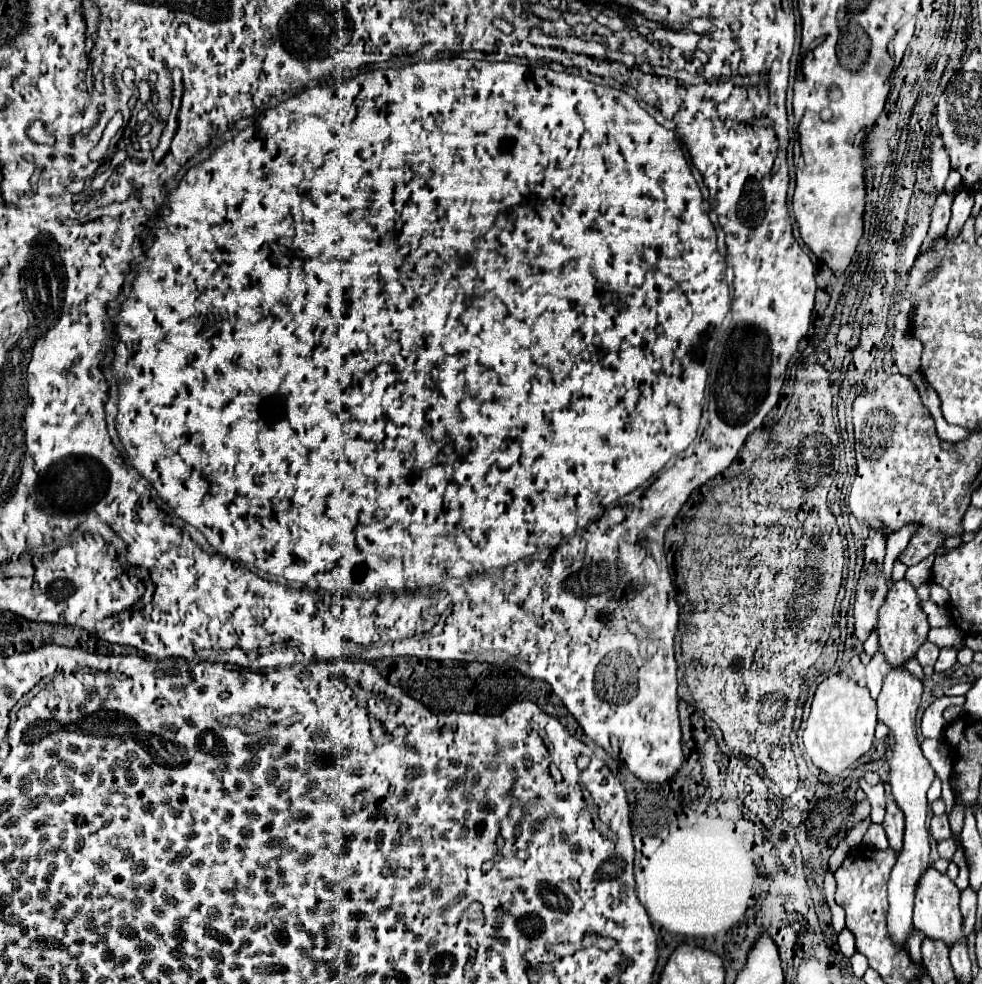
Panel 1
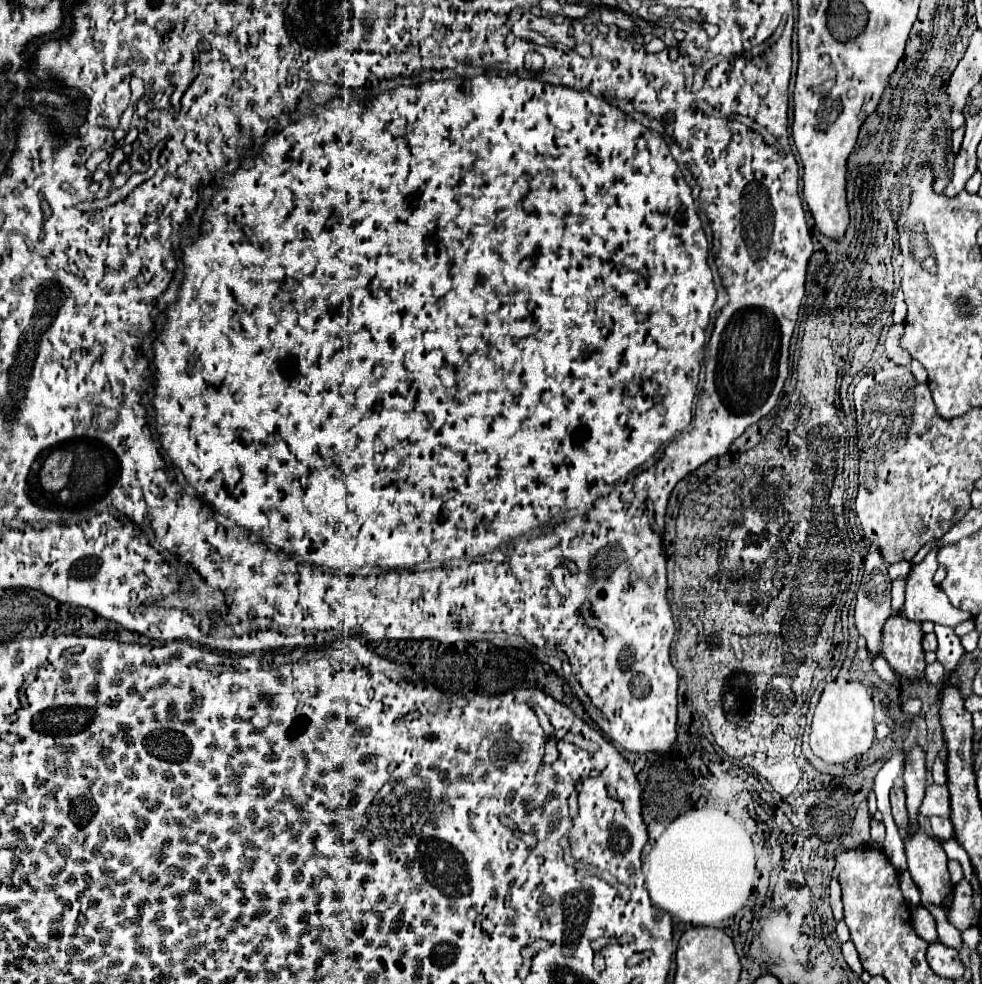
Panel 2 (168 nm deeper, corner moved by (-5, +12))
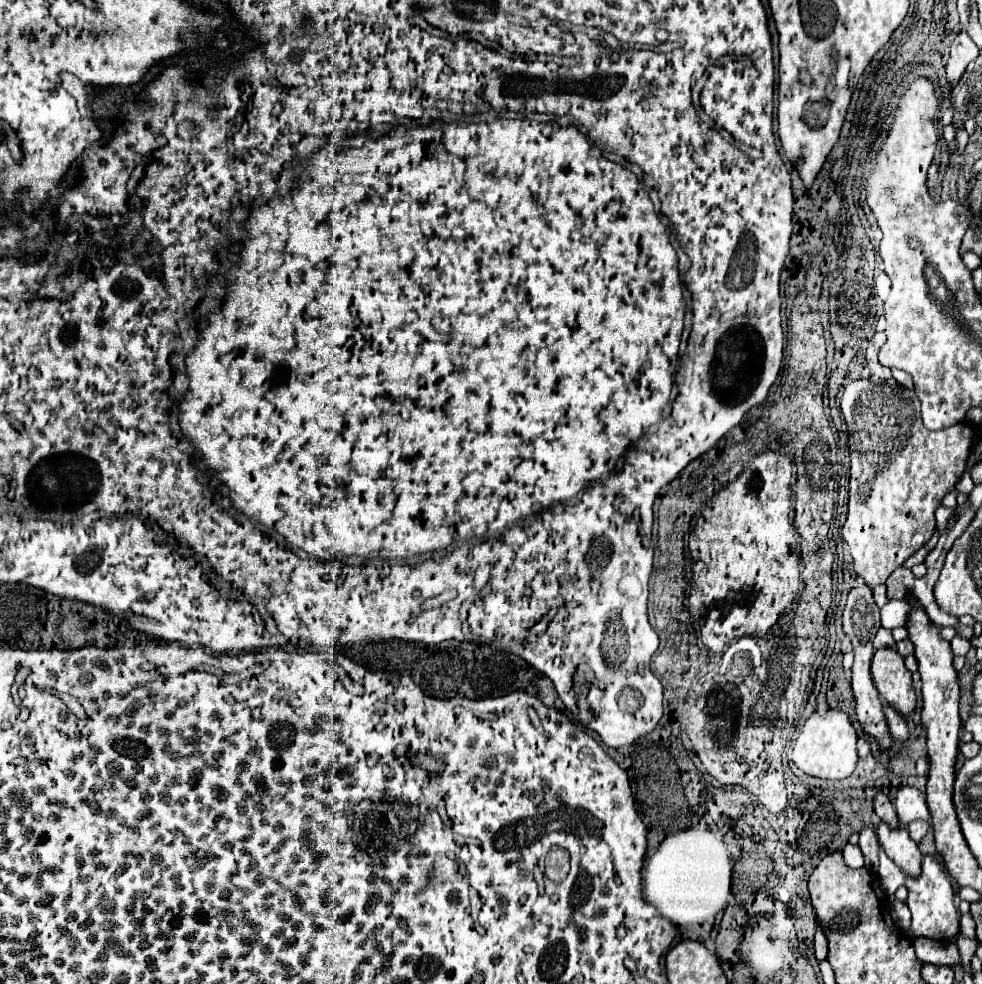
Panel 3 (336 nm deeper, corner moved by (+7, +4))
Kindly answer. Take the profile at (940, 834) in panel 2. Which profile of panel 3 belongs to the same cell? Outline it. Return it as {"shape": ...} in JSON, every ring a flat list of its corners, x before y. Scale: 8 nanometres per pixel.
{"shape":[[913,821,909,827,907,827,907,831,909,831,909,835,911,835,911,839,915,841,915,843,919,843,923,837,925,837,925,833,929,831,929,823,927,821]]}

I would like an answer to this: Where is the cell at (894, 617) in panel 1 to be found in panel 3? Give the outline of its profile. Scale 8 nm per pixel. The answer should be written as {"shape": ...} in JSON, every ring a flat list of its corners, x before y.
{"shape":[[881,647,873,655,871,675,881,699,893,705,901,715,909,715,915,709,915,689,911,671,907,671,903,657,889,647]]}

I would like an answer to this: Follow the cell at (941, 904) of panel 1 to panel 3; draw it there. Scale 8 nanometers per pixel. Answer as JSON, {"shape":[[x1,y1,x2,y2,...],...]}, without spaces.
{"shape":[[879,821,877,837,883,851,891,857,895,865,899,865,899,869,905,875,911,875,911,877,919,875,923,853,919,851,917,843,907,835,905,829,889,829,887,823]]}

